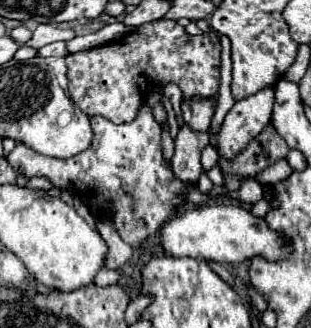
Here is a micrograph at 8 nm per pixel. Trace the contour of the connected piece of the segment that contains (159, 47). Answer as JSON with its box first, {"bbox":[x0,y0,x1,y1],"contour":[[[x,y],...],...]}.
{"bbox":[66,21,220,123],"contour":[[[150,21],[140,25],[126,41],[66,55],[70,99],[86,115],[102,115],[112,123],[128,123],[138,115],[144,87],[176,83],[184,95],[216,95],[220,87],[220,43],[208,35],[188,37],[176,21]]]}

